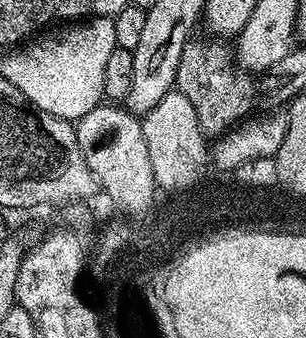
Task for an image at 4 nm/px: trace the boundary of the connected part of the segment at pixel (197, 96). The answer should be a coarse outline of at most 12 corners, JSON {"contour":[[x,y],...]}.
{"contour":[[187,42],[174,86],[218,137],[249,116],[250,87],[218,47]]}

